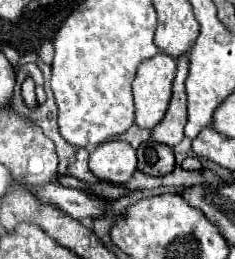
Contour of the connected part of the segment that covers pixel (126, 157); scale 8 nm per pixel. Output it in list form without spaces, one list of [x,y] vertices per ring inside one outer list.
[[[106,142],[90,154],[90,172],[104,182],[124,184],[136,172],[136,150],[128,142]]]

